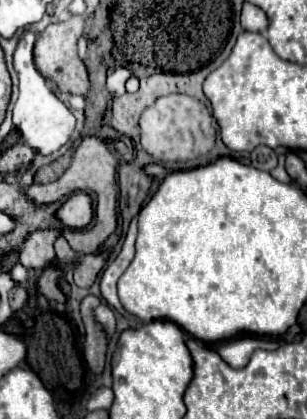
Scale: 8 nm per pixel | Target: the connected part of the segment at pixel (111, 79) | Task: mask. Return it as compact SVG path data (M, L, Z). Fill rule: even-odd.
M117 67L111 75L107 75L107 89L111 95L123 95L125 93L125 81L131 77L131 69L127 67Z

